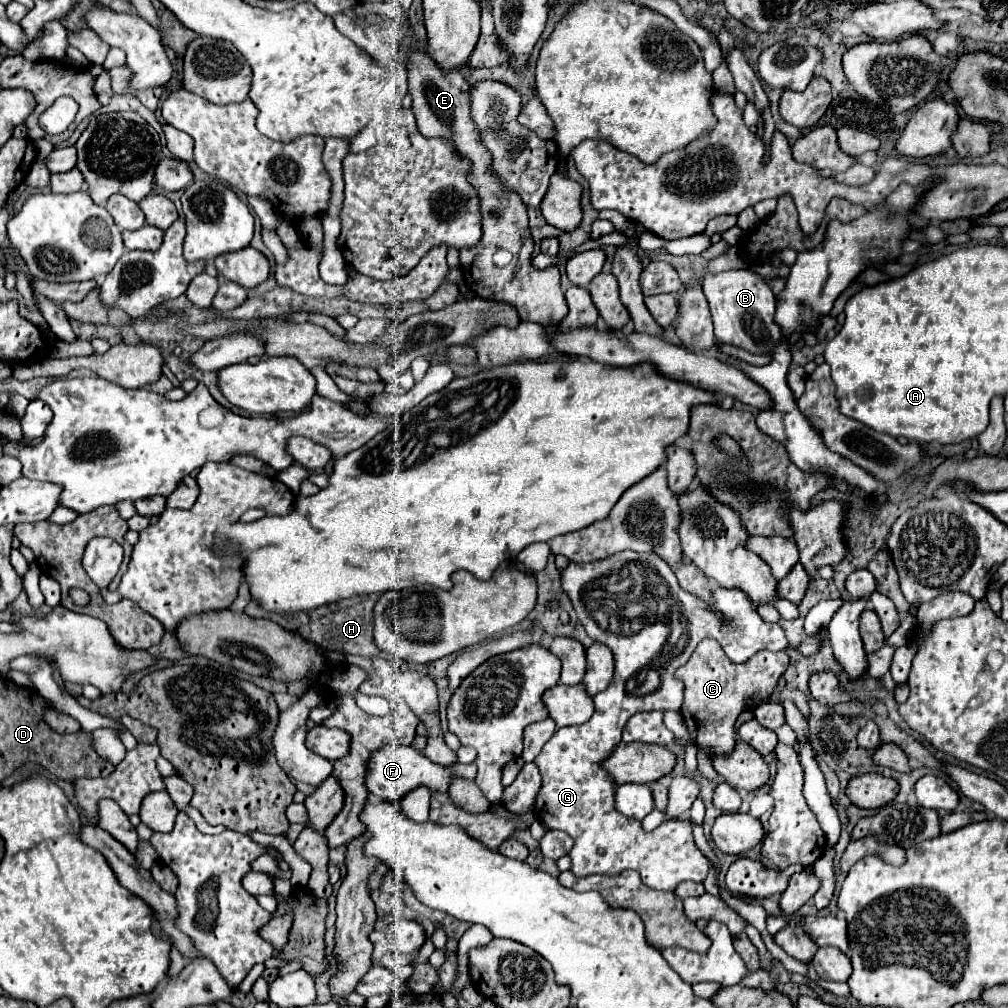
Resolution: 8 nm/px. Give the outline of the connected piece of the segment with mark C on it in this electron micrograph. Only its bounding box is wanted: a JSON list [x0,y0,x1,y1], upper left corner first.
[677,639,789,755]

